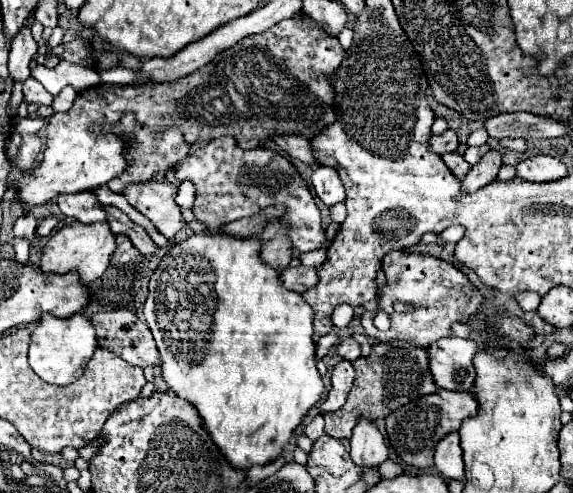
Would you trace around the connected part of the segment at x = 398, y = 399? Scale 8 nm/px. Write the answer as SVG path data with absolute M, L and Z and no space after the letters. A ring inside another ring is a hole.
M404 341L376 343L368 357L360 357L354 361L354 369L356 369L356 379L348 395L348 401L338 411L324 413L326 435L330 437L350 439L354 423L360 417L370 419L370 423L374 423L376 419L386 417L390 411L396 411L398 407L422 395L434 393L438 389L438 385L434 385L434 379L430 379L426 351L410 343L404 343Z

